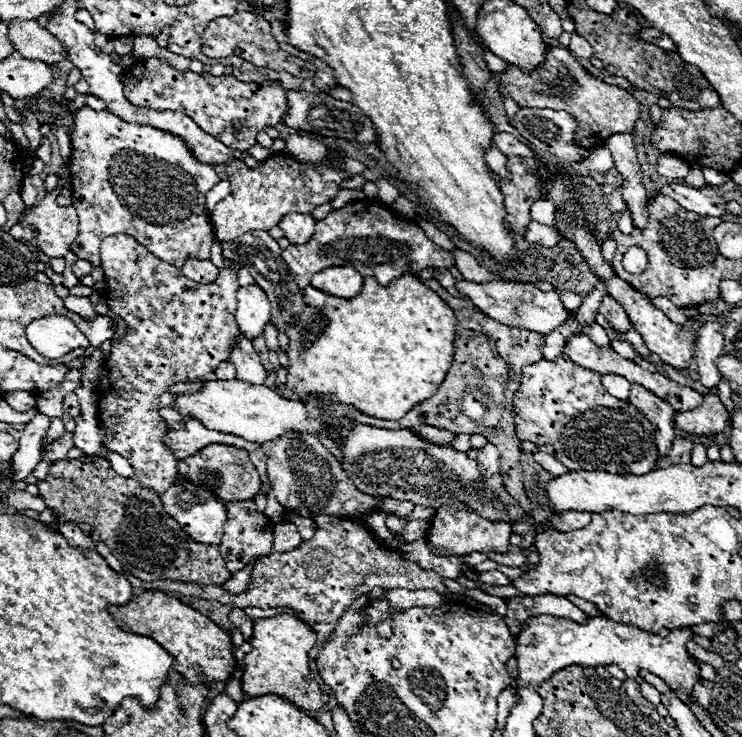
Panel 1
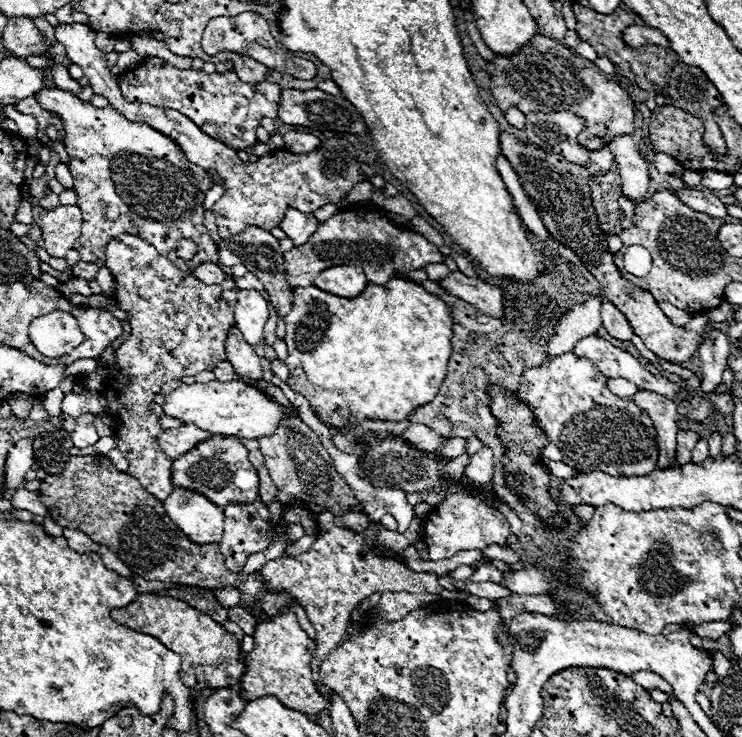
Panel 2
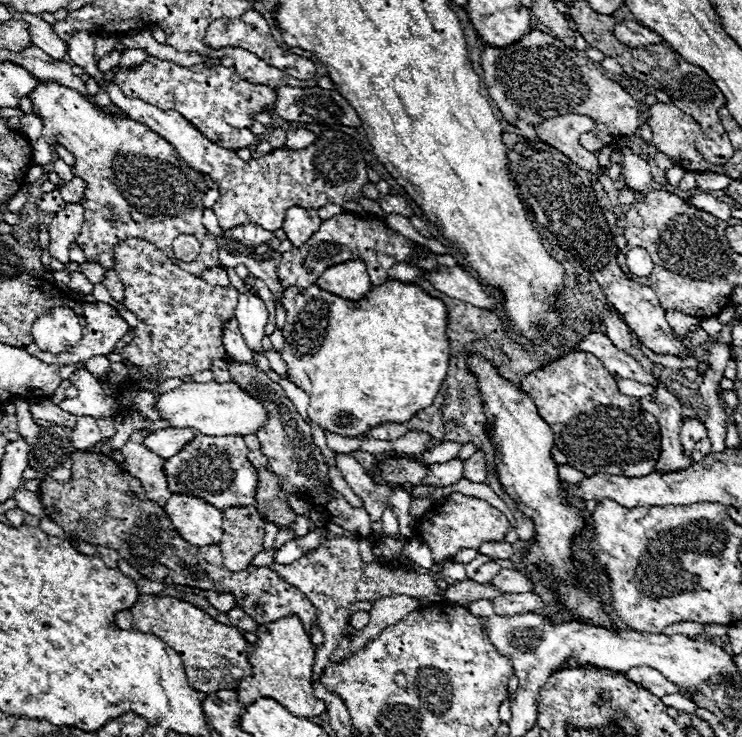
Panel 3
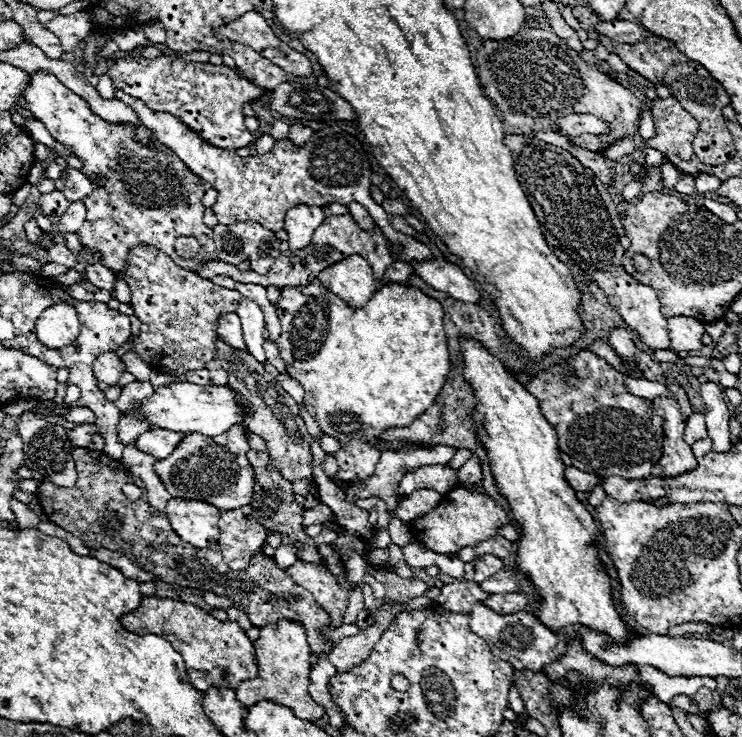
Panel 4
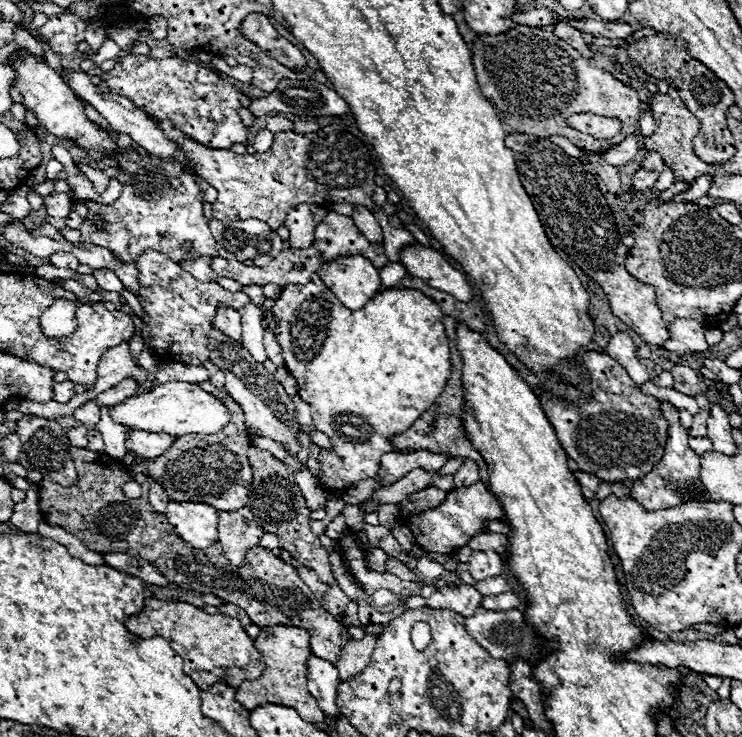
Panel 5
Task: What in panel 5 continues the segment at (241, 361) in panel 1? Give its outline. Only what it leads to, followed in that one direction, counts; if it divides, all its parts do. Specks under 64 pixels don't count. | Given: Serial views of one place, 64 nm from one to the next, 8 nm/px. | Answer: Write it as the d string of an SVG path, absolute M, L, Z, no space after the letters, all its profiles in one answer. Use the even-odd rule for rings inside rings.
M220 306L220 308L216 310L216 316L214 316L212 324L214 324L214 328L222 330L226 336L232 336L234 340L240 340L240 336L242 336L240 314L238 314L238 310L234 310L234 308Z

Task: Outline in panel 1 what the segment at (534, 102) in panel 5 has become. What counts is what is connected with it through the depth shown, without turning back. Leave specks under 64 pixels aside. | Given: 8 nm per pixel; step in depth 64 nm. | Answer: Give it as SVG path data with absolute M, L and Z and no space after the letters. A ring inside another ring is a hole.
M548 46L546 48L546 56L544 56L544 64L538 66L532 72L524 72L522 68L508 64L504 72L500 72L500 84L498 84L498 92L502 98L512 98L520 108L552 108L552 110L566 110L572 112L572 116L576 116L577 128L575 134L576 143L588 150L602 146L612 134L632 134L634 124L638 120L640 114L640 104L638 100L634 100L634 96L618 86L606 84L600 78L596 78L570 50L566 48L556 48L556 46Z

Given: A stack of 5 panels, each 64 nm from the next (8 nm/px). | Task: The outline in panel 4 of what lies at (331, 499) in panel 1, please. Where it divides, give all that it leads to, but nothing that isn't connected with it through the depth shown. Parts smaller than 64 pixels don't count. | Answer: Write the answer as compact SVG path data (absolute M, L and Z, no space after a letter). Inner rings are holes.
M220 336L216 340L216 358L220 366L228 372L228 386L240 396L240 402L244 406L252 406L252 412L246 416L246 428L248 432L258 434L268 442L268 454L272 456L272 462L284 472L284 478L288 480L298 480L298 478L312 478L310 472L310 444L312 436L308 434L300 414L298 414L298 404L290 394L284 392L284 388L278 384L278 380L264 370L264 366L250 356L250 352L244 350L234 350L230 348Z

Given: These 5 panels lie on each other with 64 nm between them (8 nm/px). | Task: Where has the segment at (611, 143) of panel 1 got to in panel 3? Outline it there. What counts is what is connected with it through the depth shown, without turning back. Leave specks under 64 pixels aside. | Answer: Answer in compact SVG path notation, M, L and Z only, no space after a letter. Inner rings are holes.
M628 136L626 138L620 138L624 148L622 148L622 178L626 182L626 186L634 192L644 192L652 180L650 176L650 166L646 160L642 160L640 156L636 156L632 150L630 150L630 140Z

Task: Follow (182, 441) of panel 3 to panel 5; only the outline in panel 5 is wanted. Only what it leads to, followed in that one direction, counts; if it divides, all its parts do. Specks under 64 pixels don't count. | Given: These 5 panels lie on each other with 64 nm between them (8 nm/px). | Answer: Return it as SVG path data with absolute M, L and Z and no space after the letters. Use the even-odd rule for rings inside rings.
M130 432L126 438L128 452L134 452L144 458L156 458L162 456L172 446L172 436L164 434L148 434L148 432Z

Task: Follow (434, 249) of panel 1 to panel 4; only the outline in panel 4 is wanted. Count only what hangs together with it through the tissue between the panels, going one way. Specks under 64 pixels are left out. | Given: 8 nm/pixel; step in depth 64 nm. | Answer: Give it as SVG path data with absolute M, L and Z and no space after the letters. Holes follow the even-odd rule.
M350 214L346 216L326 216L324 222L316 228L314 232L314 240L312 244L308 244L308 248L302 248L302 250L296 250L296 252L291 252L290 250L282 252L268 274L260 276L256 274L254 270L238 270L238 266L234 264L226 264L222 260L210 260L210 262L204 262L202 266L196 268L196 274L200 278L214 278L218 274L224 274L224 276L230 276L232 280L236 282L242 282L242 284L260 284L260 286L278 286L278 288L284 288L284 286L304 286L304 284L310 284L324 268L328 268L328 264L336 264L352 254L358 254L358 256L364 256L368 260L368 264L372 266L374 270L374 276L378 282L382 282L382 276L384 276L384 270L394 262L394 254L390 254L390 244L388 240L384 238L384 234L374 228L372 232L364 232L358 228L358 224L352 220Z

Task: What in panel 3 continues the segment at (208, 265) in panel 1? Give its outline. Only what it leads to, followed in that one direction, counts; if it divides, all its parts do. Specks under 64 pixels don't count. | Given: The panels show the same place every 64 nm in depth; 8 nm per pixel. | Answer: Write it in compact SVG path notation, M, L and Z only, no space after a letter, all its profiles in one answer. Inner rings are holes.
M208 268L200 274L202 280L206 280L208 284L216 284L216 286L228 286L230 284L230 278L226 274L226 270L222 268Z

